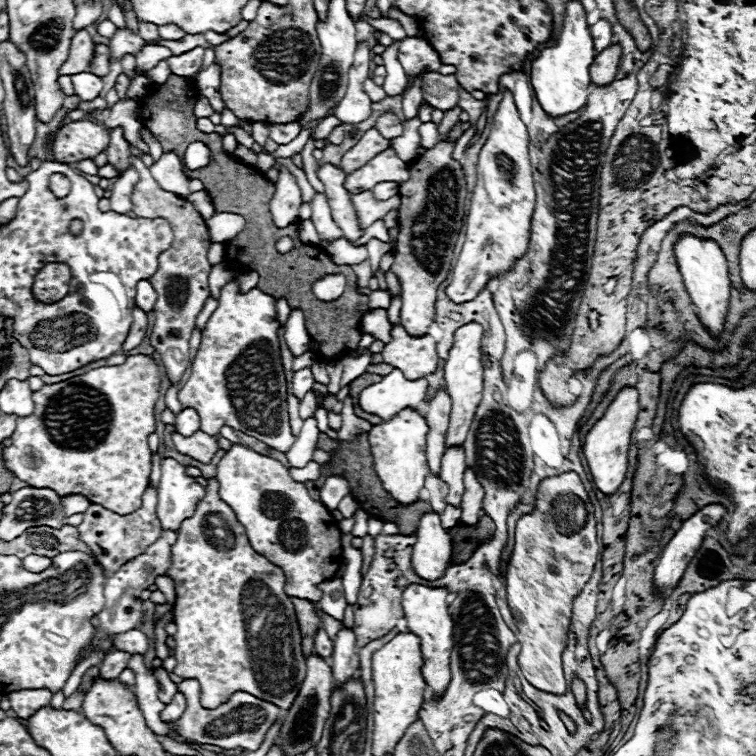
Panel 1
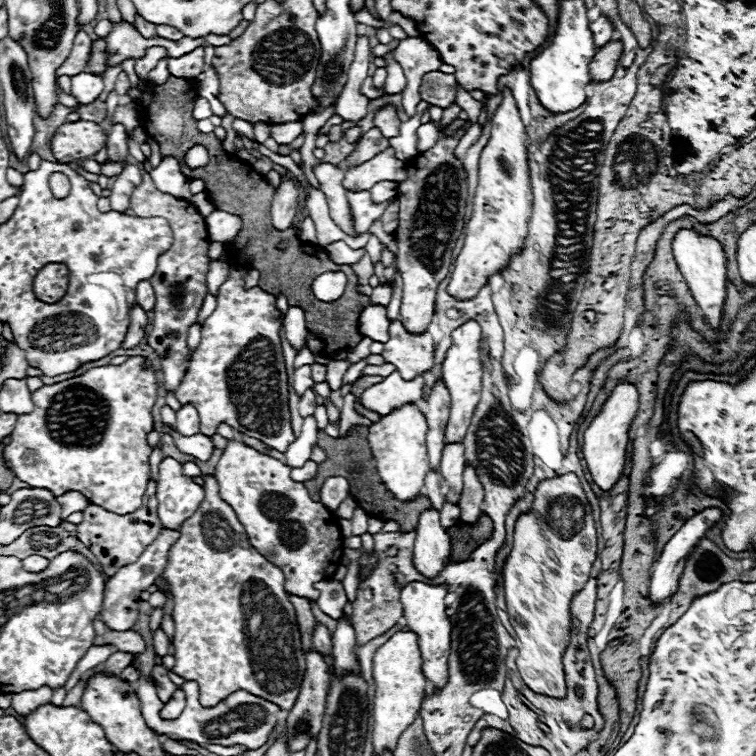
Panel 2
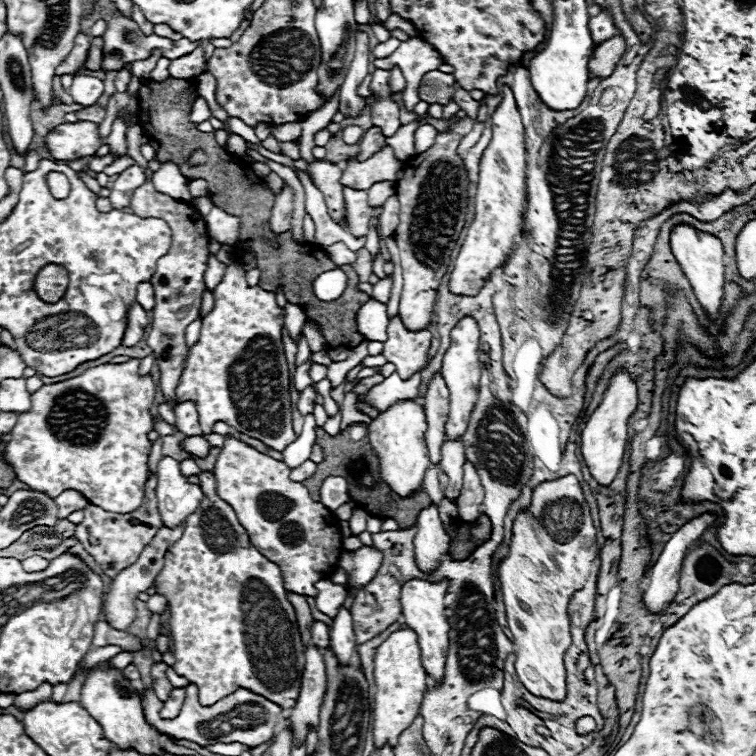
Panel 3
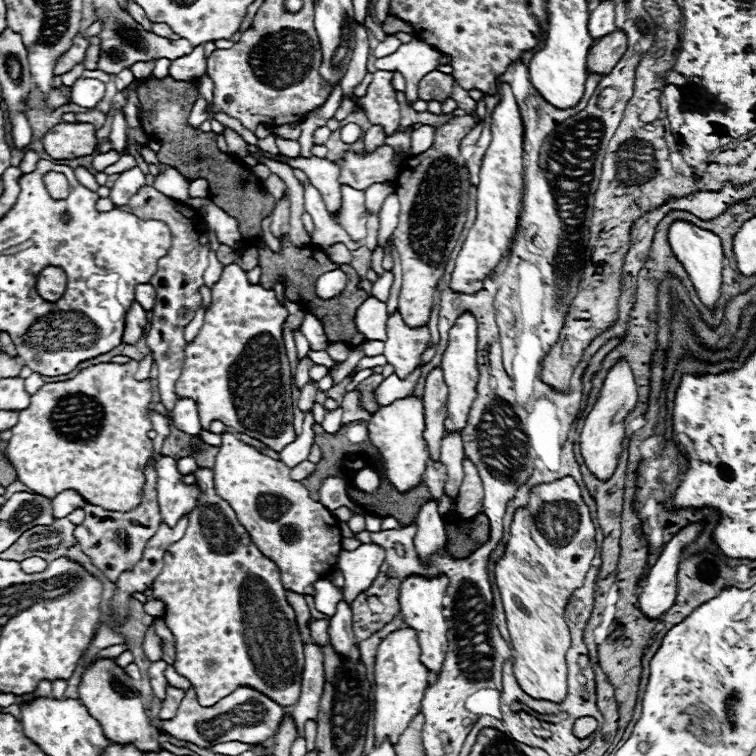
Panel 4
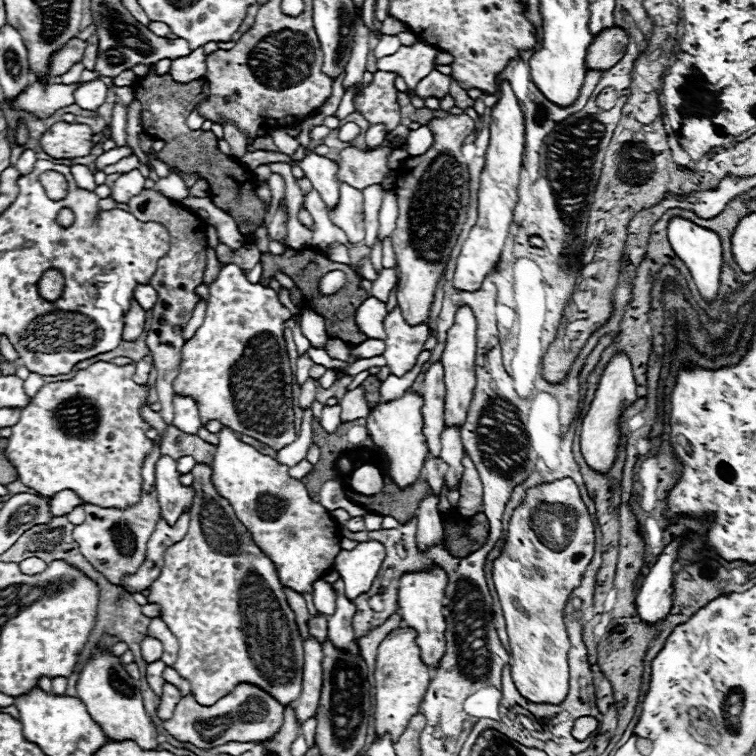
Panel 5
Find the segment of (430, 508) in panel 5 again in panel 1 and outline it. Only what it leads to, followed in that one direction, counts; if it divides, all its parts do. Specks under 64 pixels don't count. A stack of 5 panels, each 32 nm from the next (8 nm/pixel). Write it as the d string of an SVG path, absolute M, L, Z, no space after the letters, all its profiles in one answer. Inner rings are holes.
M426 512L416 530L416 548L412 550L412 568L424 580L436 580L444 574L452 558L452 538L442 528L436 512Z

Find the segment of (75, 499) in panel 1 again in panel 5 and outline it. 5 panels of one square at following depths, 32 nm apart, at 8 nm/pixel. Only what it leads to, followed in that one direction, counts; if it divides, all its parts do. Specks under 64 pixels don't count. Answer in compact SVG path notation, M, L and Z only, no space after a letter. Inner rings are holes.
M58 492L56 496L50 498L50 508L52 508L52 514L54 516L62 516L62 514L68 514L72 508L80 506L82 502L78 500L78 496L74 492Z

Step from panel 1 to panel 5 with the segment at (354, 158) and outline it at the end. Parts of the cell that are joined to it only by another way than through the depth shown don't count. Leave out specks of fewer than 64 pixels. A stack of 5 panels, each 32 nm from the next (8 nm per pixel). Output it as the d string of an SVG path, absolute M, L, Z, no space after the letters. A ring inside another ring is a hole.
M372 124L366 132L366 144L372 148L372 146L378 146L384 142L384 136L386 136L386 126L384 124Z

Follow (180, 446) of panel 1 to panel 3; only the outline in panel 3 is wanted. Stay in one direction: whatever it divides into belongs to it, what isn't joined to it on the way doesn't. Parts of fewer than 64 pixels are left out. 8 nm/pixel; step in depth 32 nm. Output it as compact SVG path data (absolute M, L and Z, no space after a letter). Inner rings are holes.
M190 436L188 440L184 440L184 450L188 450L194 456L206 456L208 448L210 444L202 436Z

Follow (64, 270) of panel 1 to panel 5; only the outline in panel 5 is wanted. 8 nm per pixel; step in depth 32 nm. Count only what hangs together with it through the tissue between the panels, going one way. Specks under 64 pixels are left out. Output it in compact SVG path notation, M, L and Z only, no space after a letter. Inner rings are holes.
M58 270L44 272L44 276L38 282L38 290L46 300L56 300L62 294L62 286L64 286L64 278Z

